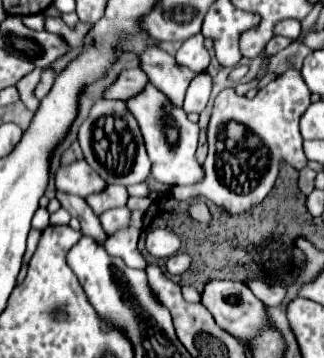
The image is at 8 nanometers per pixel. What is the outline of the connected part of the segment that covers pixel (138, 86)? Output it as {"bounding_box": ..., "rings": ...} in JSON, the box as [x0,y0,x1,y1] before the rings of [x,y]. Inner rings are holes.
{"bounding_box":[104,69,148,99],"rings":[[[124,69],[118,79],[104,91],[104,99],[128,99],[144,89],[148,77],[142,69]]]}

